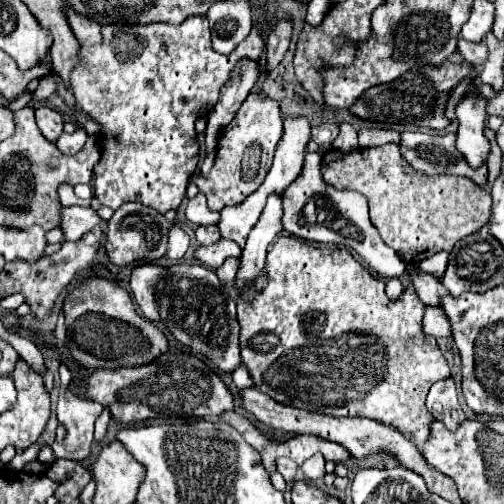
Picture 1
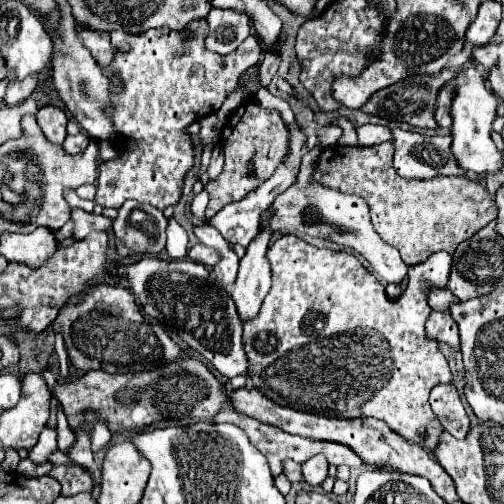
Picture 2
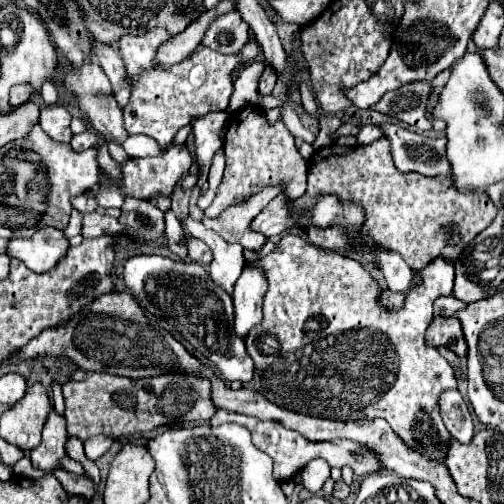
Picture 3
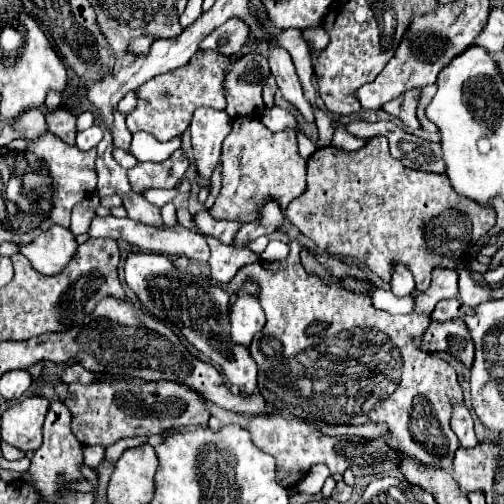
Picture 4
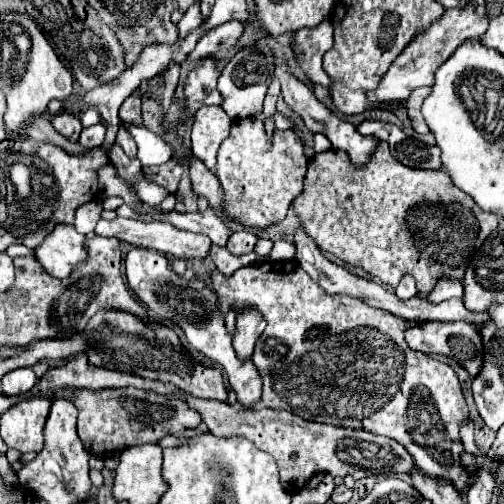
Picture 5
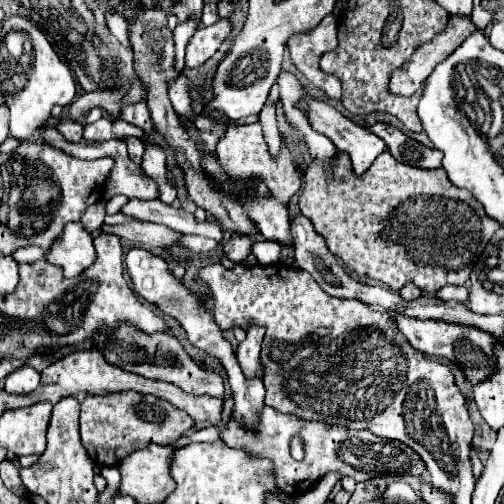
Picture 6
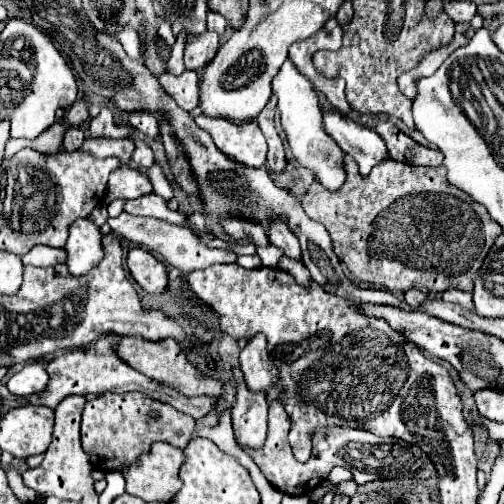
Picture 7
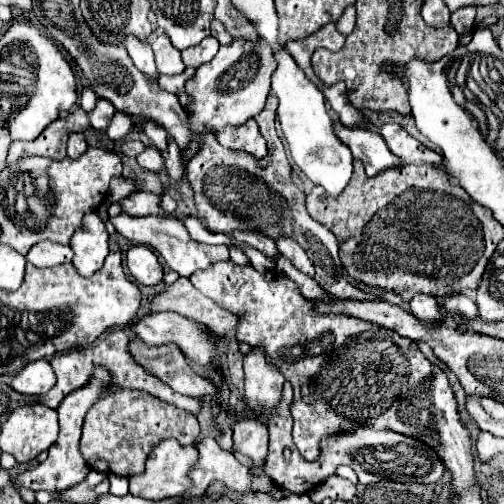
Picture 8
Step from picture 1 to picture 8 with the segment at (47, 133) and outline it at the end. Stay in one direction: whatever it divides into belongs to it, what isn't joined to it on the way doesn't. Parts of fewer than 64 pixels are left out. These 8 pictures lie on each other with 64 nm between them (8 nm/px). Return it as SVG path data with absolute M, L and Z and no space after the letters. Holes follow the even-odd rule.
M72 134L68 140L68 158L78 158L88 150L84 134Z

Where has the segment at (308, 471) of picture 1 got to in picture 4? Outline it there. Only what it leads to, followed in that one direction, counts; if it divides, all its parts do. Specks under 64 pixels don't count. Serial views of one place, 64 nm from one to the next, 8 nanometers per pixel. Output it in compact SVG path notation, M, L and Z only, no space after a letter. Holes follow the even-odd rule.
M318 464L318 466L312 466L310 472L298 482L298 490L300 492L306 492L306 494L318 494L322 490L322 484L324 480L330 476L328 468L324 464Z

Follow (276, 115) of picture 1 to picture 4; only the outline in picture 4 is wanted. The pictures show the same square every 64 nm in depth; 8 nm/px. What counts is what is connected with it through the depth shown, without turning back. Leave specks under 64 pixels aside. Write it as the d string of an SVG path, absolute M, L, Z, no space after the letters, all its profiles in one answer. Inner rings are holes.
M258 114L232 120L232 132L222 142L220 164L222 190L210 208L210 214L218 220L256 222L268 202L276 202L280 210L286 210L288 204L306 190L306 160L298 152L296 134L292 130L270 132Z

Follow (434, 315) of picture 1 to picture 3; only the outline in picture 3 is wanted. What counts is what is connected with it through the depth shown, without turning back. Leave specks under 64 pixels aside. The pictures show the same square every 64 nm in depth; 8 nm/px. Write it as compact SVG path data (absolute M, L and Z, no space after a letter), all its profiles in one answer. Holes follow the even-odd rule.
M456 316L434 318L430 328L426 330L426 344L436 346L436 348L446 346L460 358L468 356L468 344L464 340L462 324L460 320L456 320Z

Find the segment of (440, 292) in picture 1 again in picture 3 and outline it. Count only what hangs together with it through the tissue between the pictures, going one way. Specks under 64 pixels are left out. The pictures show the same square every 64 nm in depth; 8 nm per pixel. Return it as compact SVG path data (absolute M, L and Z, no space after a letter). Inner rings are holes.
M446 296L446 298L438 298L434 302L434 316L452 316L456 314L460 308L464 308L464 304L460 300L456 300L454 296Z

